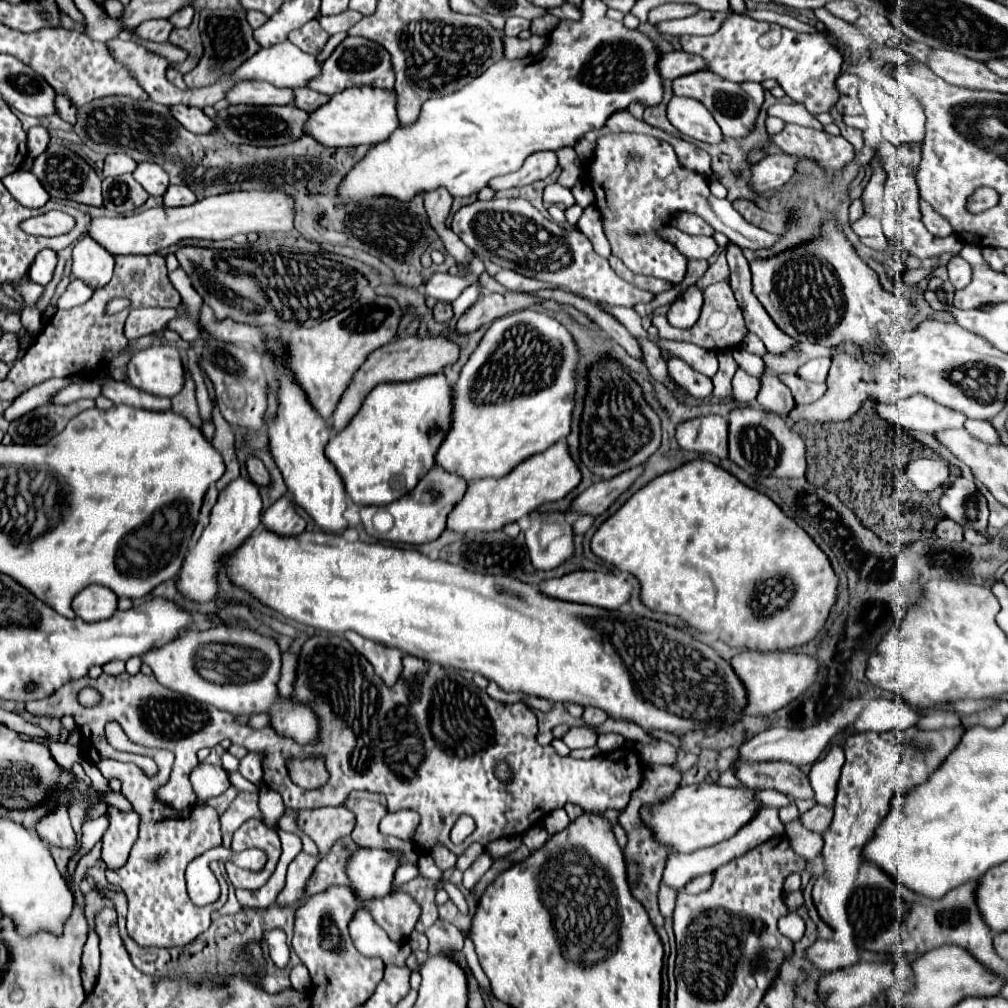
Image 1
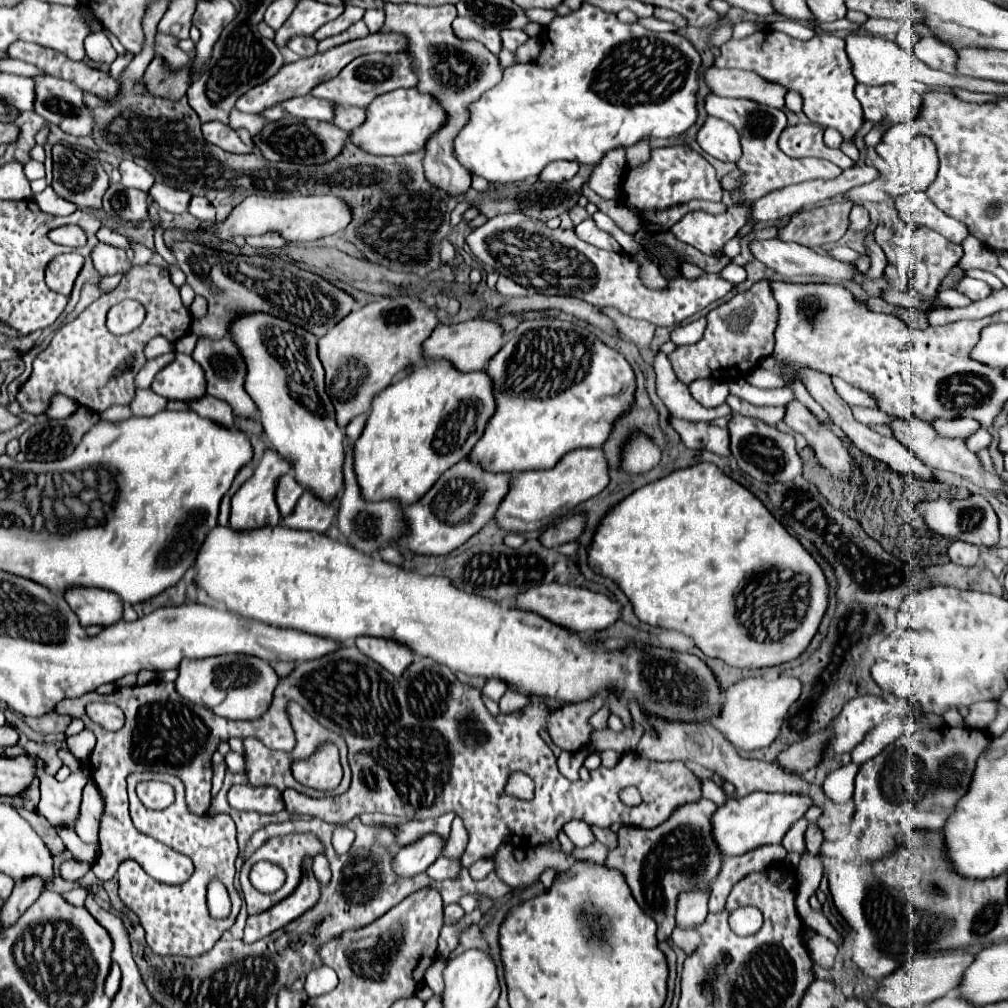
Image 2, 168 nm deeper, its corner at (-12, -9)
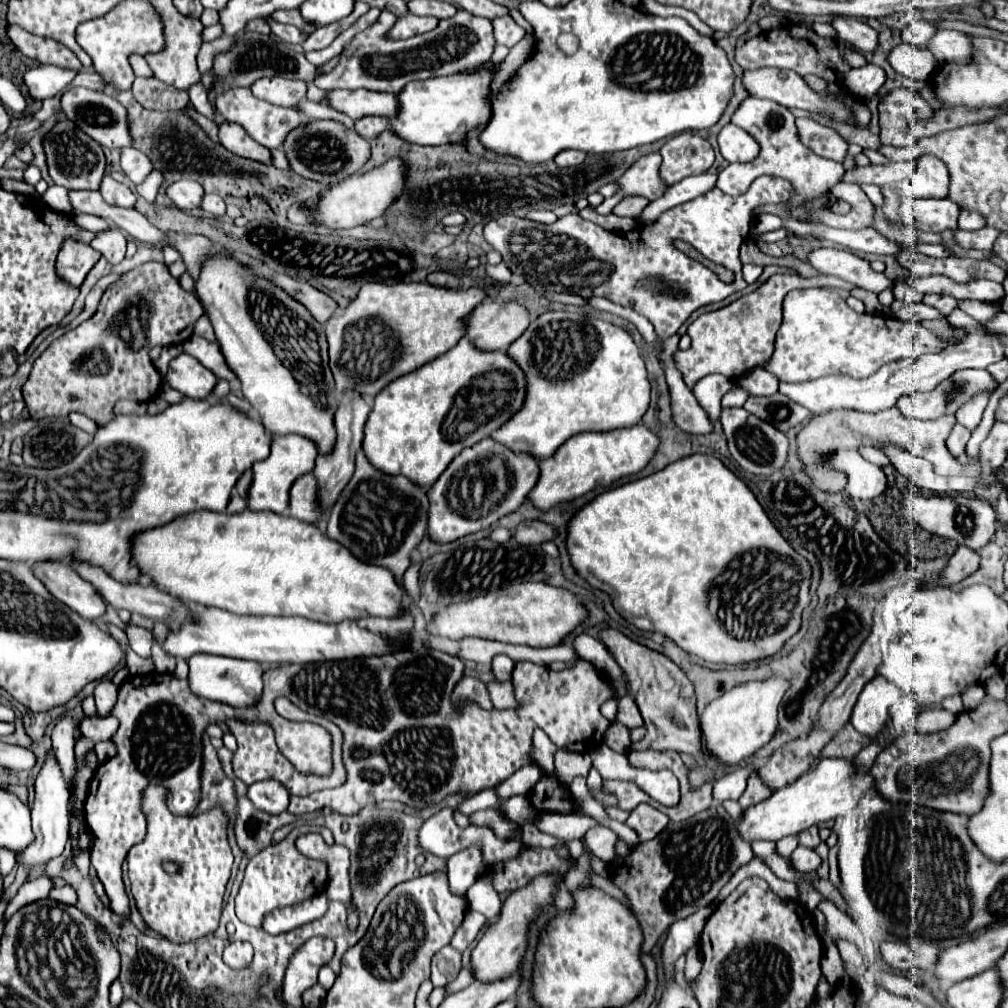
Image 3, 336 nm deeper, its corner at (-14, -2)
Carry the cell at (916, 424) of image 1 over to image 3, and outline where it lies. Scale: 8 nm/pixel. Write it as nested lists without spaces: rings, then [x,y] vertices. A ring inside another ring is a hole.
[[[977,394],[971,402],[963,404],[963,406],[957,410],[957,414],[955,414],[957,422],[963,424],[963,426],[969,428],[969,430],[975,430],[977,424],[981,422],[981,416],[983,416],[983,410],[985,410],[985,406],[987,406],[987,400],[989,400],[989,394]]]

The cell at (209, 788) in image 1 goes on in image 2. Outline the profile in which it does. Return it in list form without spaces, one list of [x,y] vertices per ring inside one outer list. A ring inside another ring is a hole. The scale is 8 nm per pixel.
[[[235,785],[229,795],[229,805],[241,811],[257,811],[265,815],[279,813],[283,809],[281,791],[269,785],[253,787],[253,785]]]

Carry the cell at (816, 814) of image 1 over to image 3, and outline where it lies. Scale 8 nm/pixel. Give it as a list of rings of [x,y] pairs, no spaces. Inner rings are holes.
[[[811,826],[807,830],[803,830],[803,834],[799,834],[799,844],[801,846],[807,846],[807,848],[817,848],[819,844],[819,832],[817,832],[817,826]]]

